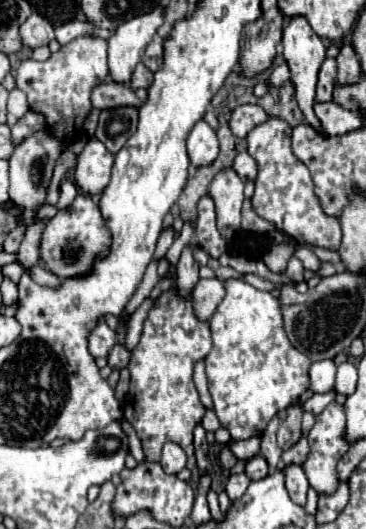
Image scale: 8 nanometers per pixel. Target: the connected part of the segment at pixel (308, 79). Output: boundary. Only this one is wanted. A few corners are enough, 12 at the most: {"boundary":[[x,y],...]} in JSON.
{"boundary":[[304,16],[284,26],[284,60],[298,106],[314,130],[318,70],[326,58],[322,38]]}

